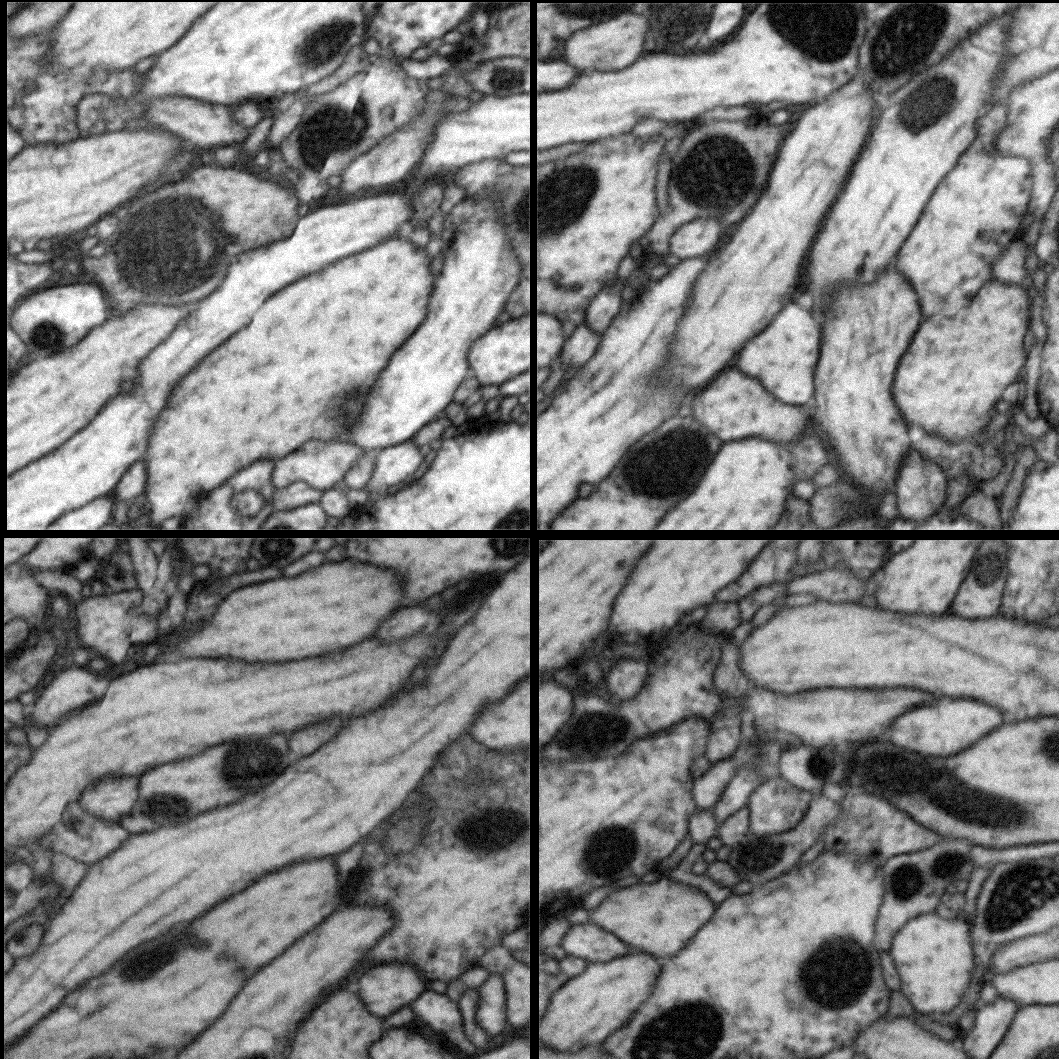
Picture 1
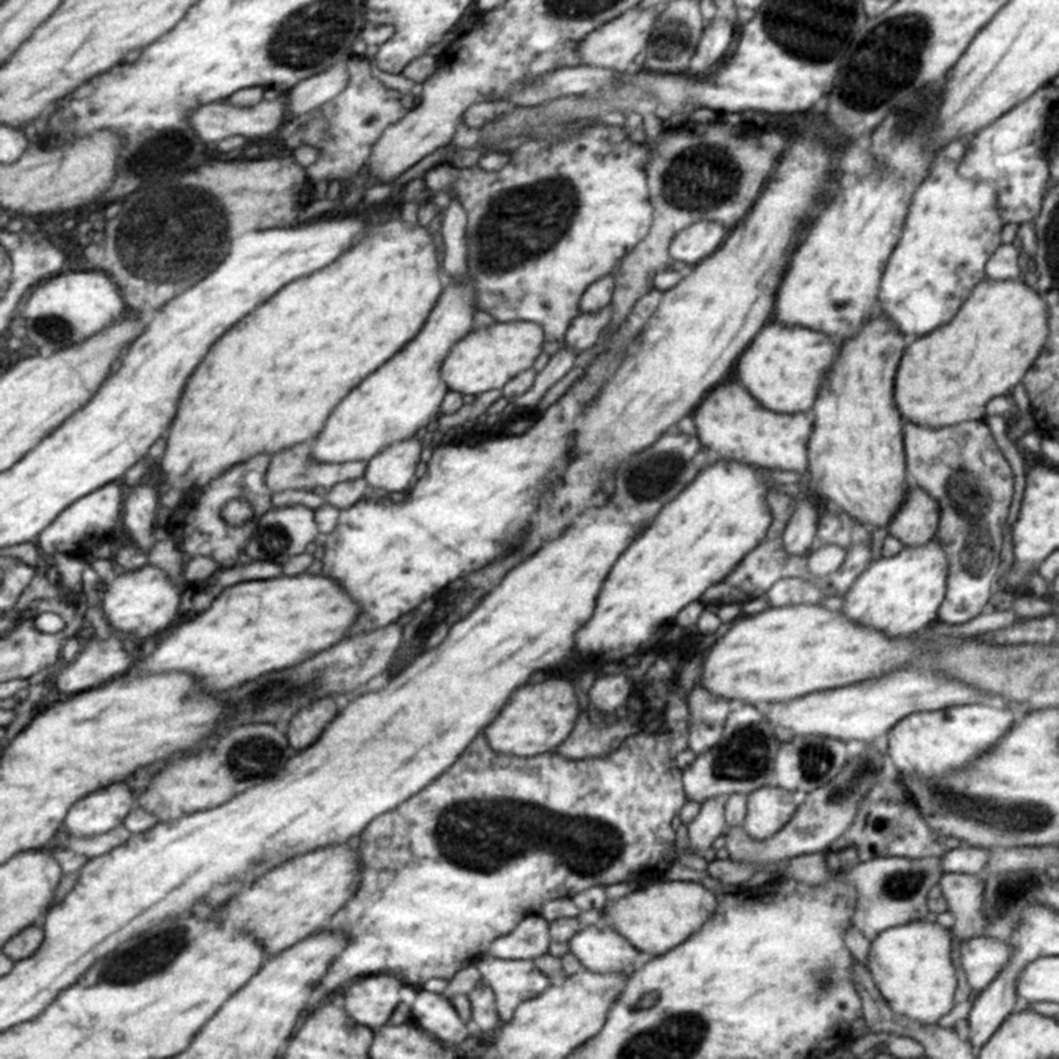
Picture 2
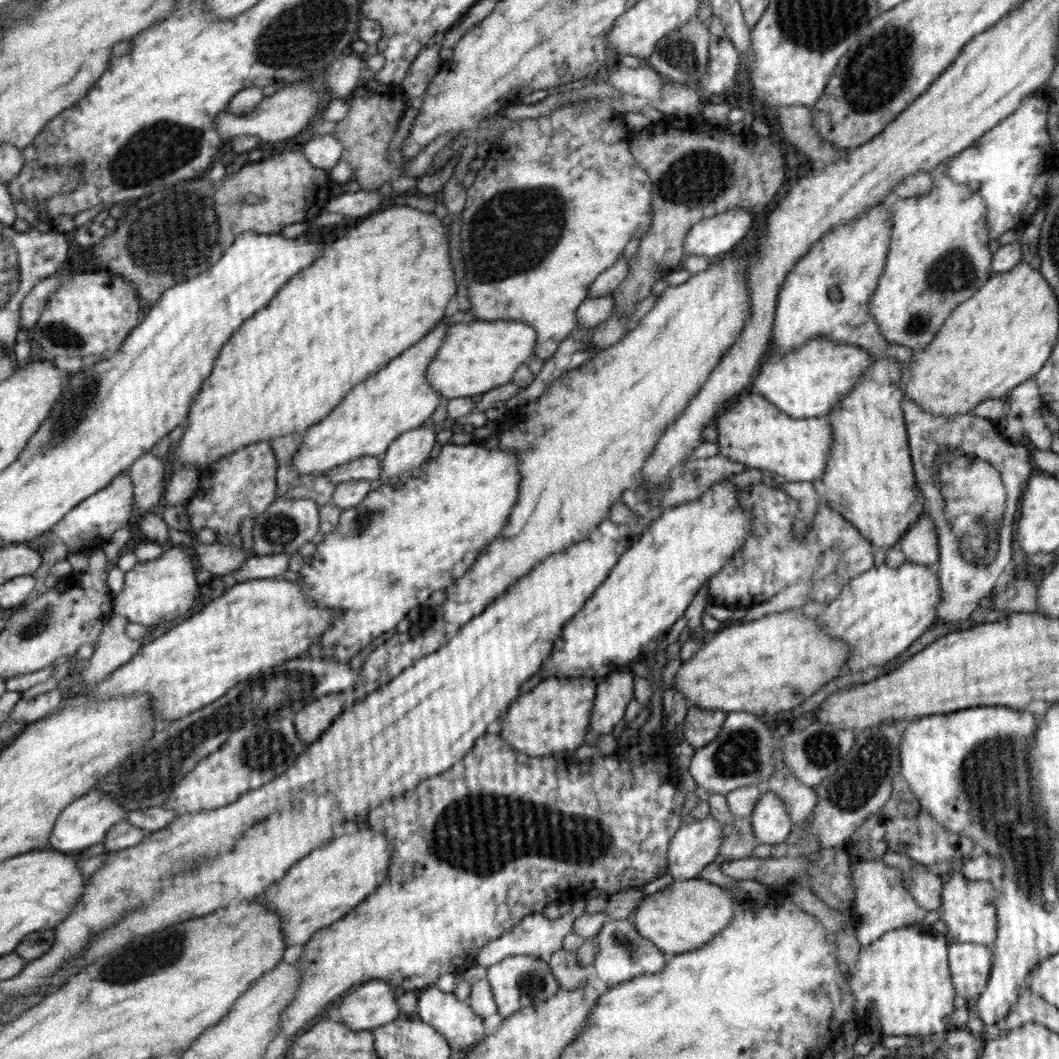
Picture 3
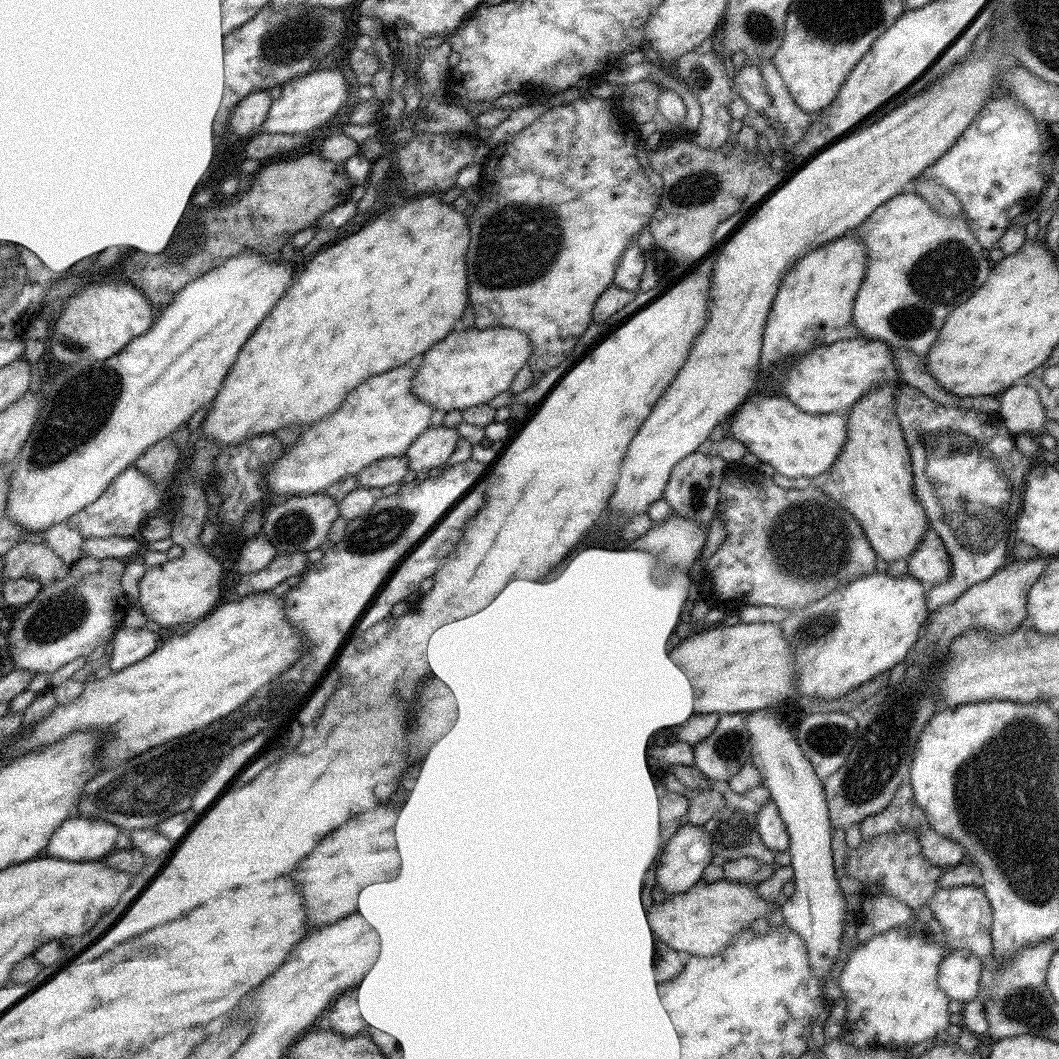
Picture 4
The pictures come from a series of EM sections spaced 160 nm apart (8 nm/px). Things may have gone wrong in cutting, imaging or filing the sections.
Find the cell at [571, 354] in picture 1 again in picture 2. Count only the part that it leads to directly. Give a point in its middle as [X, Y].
[583, 332]

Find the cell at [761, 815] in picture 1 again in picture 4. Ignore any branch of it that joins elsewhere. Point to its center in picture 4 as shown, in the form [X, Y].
[769, 826]

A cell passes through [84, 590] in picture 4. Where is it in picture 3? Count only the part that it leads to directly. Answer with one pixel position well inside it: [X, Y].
[54, 623]

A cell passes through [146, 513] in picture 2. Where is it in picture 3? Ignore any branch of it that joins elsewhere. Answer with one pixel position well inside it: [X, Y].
[147, 472]

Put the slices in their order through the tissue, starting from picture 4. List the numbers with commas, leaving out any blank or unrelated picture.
4, 3, 2, 1

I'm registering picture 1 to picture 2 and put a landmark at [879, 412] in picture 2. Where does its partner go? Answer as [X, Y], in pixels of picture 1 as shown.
[891, 404]

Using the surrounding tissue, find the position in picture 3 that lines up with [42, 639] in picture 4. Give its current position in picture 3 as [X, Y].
[36, 634]

